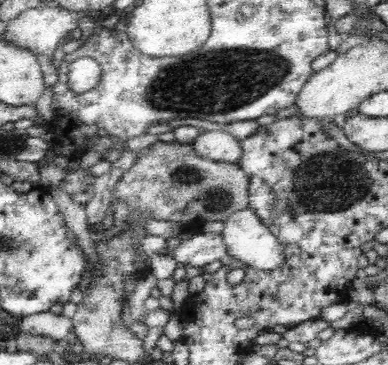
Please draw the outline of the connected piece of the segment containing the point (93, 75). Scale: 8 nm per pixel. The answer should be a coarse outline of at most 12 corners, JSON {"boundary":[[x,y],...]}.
{"boundary":[[89,57],[68,66],[68,89],[74,95],[100,85],[104,67]]}

